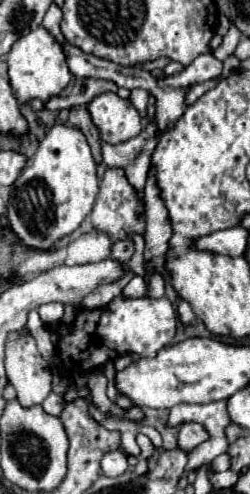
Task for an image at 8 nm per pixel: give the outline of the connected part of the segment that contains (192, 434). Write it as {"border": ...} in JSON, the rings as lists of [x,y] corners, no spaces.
{"border":[[[183,423],[177,441],[179,441],[179,447],[185,453],[189,453],[193,447],[197,447],[199,443],[203,443],[207,437],[209,437],[207,431],[199,423]]]}

